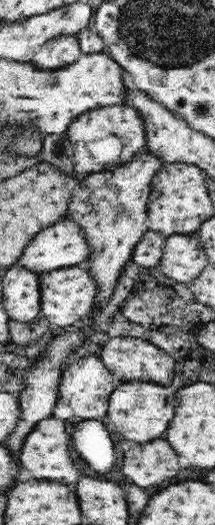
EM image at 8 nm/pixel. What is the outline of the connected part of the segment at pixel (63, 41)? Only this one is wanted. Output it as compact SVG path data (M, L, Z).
M63 37L44 44L29 62L39 71L61 70L75 62L80 53L76 37Z

